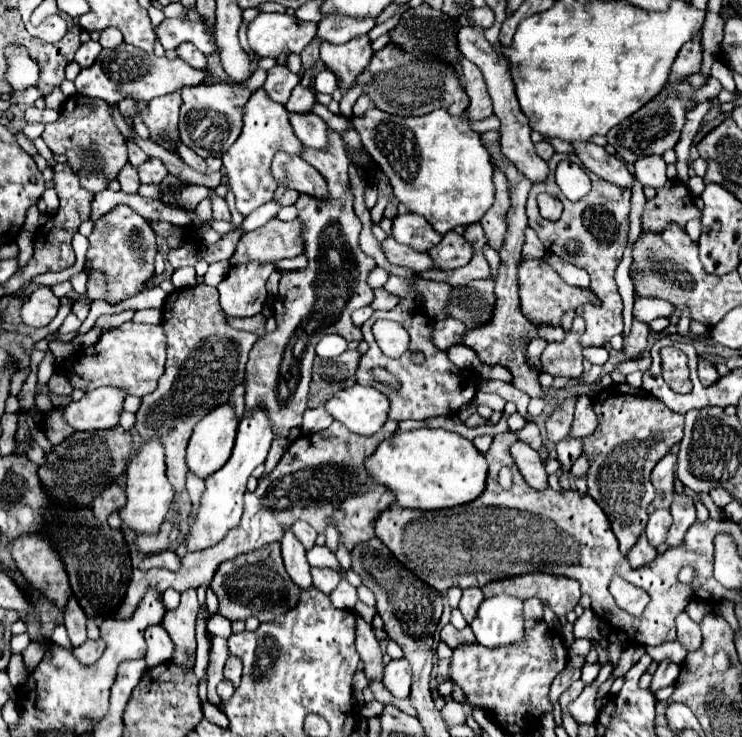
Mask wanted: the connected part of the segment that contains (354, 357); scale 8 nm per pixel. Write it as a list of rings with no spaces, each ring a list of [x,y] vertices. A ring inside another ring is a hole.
[[[347,350],[341,358],[335,360],[315,358],[307,408],[323,406],[335,392],[357,384],[359,360],[359,350]]]

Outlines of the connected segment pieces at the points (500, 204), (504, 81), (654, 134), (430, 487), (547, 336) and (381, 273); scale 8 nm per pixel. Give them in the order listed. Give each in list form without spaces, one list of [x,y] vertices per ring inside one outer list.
[[[501,168],[493,170],[493,180],[495,180],[495,188],[497,188],[495,202],[485,212],[481,224],[485,228],[489,244],[493,248],[501,250],[501,246],[503,246],[503,234],[505,234],[505,216],[507,216],[507,210],[509,210],[509,184],[507,184],[507,178],[505,178],[505,174],[503,174]]]
[[[459,28],[457,32],[457,48],[459,52],[475,62],[483,76],[485,76],[485,82],[487,82],[487,90],[489,90],[489,96],[493,100],[493,114],[501,120],[501,138],[499,138],[499,144],[501,144],[501,152],[517,164],[517,168],[533,182],[543,182],[549,168],[547,168],[547,162],[541,160],[537,154],[535,154],[535,148],[533,148],[533,142],[529,138],[531,134],[531,128],[529,128],[529,120],[527,116],[523,114],[523,110],[519,108],[519,102],[517,102],[517,94],[515,94],[515,86],[513,86],[513,80],[511,80],[511,72],[509,72],[509,60],[501,54],[495,52],[495,48],[487,42],[485,36],[483,36],[483,28]]]
[[[713,76],[699,90],[691,88],[689,82],[683,80],[683,84],[679,84],[679,88],[675,88],[675,92],[663,90],[659,96],[655,96],[655,100],[651,100],[639,112],[635,112],[633,116],[623,120],[615,128],[611,128],[607,132],[607,140],[617,150],[617,156],[629,164],[633,164],[639,156],[645,156],[645,154],[663,154],[665,150],[675,148],[675,144],[679,140],[679,134],[681,134],[681,128],[685,122],[685,114],[687,114],[687,112],[683,112],[683,96],[695,96],[695,100],[703,102],[703,100],[713,100],[719,92],[721,92],[721,82]]]
[[[443,428],[397,430],[389,440],[379,444],[367,462],[367,470],[395,492],[401,508],[413,510],[441,510],[469,504],[483,494],[487,482],[487,462],[483,454],[471,440]]]
[[[535,324],[535,328],[537,328],[539,336],[543,340],[547,340],[547,342],[559,342],[559,340],[565,338],[565,330],[561,326],[553,326],[553,324],[541,324],[541,326],[537,326]]]
[[[376,267],[369,275],[367,282],[371,288],[378,288],[382,287],[386,283],[388,277],[389,275],[385,270]]]

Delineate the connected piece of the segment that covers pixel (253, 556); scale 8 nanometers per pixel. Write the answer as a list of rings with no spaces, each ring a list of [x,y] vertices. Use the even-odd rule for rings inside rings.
[[[271,542],[255,552],[237,556],[235,560],[221,564],[219,572],[215,572],[211,588],[219,598],[217,614],[229,620],[247,620],[249,616],[255,616],[259,622],[271,622],[279,614],[295,608],[301,594],[301,590],[291,584],[291,578],[283,568],[279,542]]]

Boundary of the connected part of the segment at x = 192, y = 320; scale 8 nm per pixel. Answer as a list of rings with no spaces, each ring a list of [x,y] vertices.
[[[207,284],[167,294],[161,326],[167,336],[165,372],[159,378],[157,390],[143,396],[133,432],[143,440],[149,440],[153,434],[163,440],[167,478],[171,480],[175,492],[183,492],[187,474],[185,450],[193,426],[201,420],[201,416],[211,412],[211,408],[229,400],[233,388],[245,378],[247,356],[259,336],[231,328],[221,312],[217,288]]]

